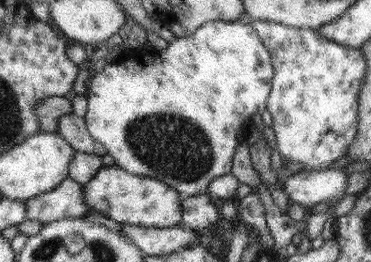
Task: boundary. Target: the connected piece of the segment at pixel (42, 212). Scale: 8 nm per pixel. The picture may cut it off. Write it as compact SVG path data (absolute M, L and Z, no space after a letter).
M71 177L65 178L59 186L25 201L27 221L40 221L43 225L63 218L85 217L92 214L85 201L83 185Z

